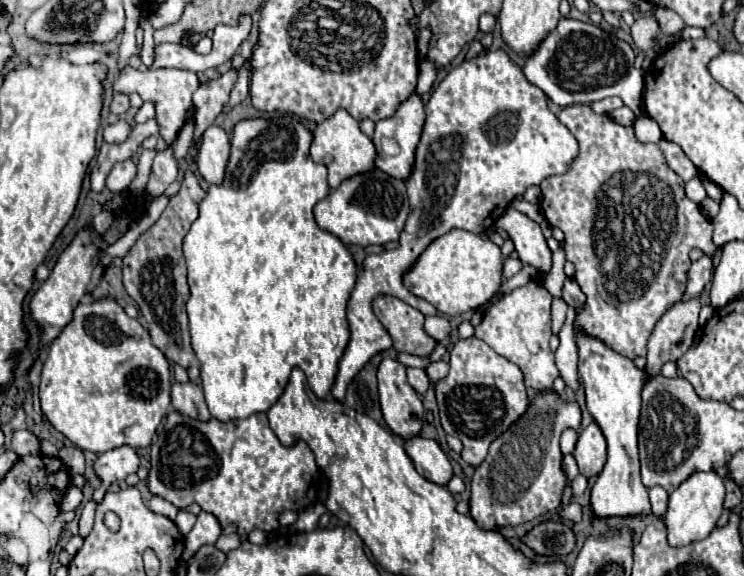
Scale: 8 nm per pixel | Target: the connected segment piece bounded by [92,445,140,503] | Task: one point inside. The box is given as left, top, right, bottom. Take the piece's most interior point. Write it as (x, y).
(114, 465)

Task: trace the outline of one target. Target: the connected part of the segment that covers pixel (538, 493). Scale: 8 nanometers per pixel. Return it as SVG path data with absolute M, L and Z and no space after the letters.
M552 389L540 391L528 411L514 421L492 445L486 459L476 467L470 489L470 515L482 529L514 527L560 507L566 475L562 471L560 435L564 429L580 427L580 405L564 401Z

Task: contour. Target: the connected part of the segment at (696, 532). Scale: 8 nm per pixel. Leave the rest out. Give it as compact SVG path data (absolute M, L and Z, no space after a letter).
M714 471L694 473L668 499L668 509L664 515L668 545L684 547L708 537L722 515L722 503L724 503L724 479Z

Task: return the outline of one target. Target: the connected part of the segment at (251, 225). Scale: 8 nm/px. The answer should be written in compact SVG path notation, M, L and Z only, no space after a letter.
M286 115L278 121L272 121L272 119L240 121L234 127L230 141L232 141L232 153L230 153L230 161L226 167L224 183L210 185L206 199L200 203L200 215L192 223L188 235L184 237L184 257L186 257L186 265L188 265L188 285L190 285L190 299L186 303L186 311L188 311L188 319L190 319L190 341L192 341L194 355L200 361L200 385L204 389L208 409L210 409L212 417L216 417L220 421L244 419L252 413L268 411L278 401L278 397L284 393L284 387L286 387L294 367L300 367L306 373L308 385L318 399L328 397L330 389L334 385L336 373L338 373L338 361L350 339L348 321L346 321L346 303L356 285L356 263L354 263L352 255L348 253L346 245L336 235L322 231L316 225L314 215L312 215L314 205L320 199L324 199L330 191L330 187L326 183L326 167L320 163L314 163L308 153L308 147L312 143L312 133L308 129L304 129L298 121L294 121L292 117Z

